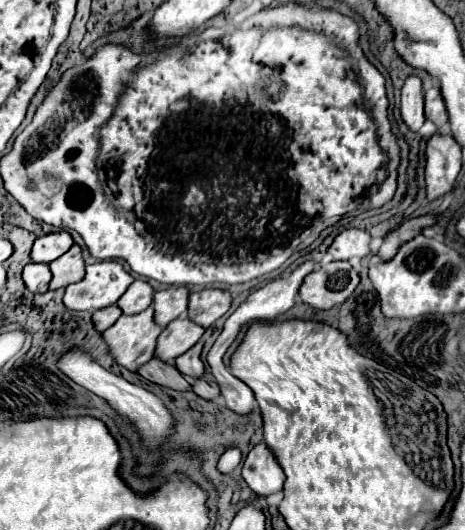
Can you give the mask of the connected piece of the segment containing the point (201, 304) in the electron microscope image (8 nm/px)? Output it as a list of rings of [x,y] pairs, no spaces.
[[[202,289],[190,295],[188,301],[188,319],[202,327],[210,327],[230,309],[232,297],[222,289]]]

